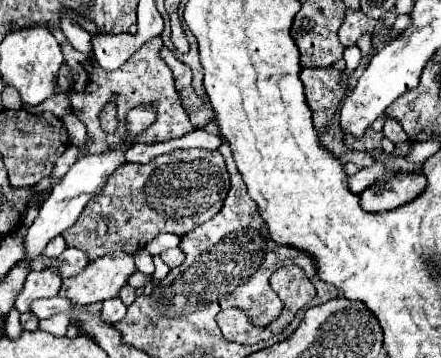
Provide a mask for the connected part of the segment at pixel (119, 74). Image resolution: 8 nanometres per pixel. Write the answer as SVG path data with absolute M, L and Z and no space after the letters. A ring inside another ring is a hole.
M161 37L149 39L121 69L115 71L103 71L99 67L99 63L95 63L95 57L87 57L79 51L75 51L71 47L71 43L63 43L63 55L65 55L65 65L73 75L73 91L71 91L71 105L73 105L73 113L77 115L77 119L87 127L87 153L103 153L103 151L111 151L111 149L119 149L125 137L125 115L129 109L133 109L135 105L141 103L153 103L157 109L157 121L153 123L153 127L149 127L139 137L131 142L136 143L159 143L175 139L175 137L183 137L185 133L193 131L193 125L187 119L187 113L179 101L179 95L175 91L173 75L169 71L169 67L163 63L159 51L163 47ZM115 99L117 105L117 121L119 127L113 133L105 133L101 129L99 123L99 113L101 109Z

